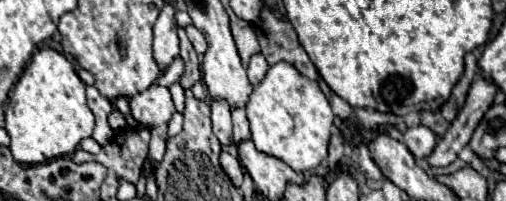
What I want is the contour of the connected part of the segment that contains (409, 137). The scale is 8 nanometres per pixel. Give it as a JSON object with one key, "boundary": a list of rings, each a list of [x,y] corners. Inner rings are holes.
{"boundary":[[[413,126],[413,128],[407,128],[403,132],[403,144],[409,148],[409,152],[417,158],[417,160],[423,160],[427,158],[435,146],[437,146],[437,138],[431,130],[427,130],[425,126]]]}

